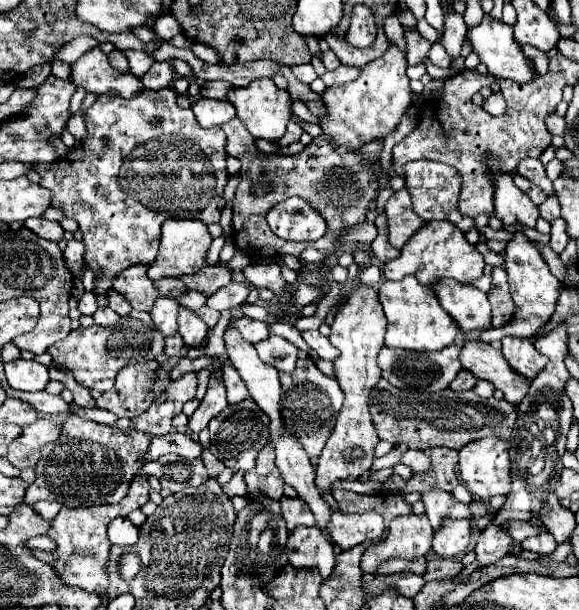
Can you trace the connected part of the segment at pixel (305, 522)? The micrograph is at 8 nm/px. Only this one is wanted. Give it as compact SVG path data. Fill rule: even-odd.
M281 499L281 515L287 523L287 531L291 533L297 527L313 527L315 519L311 515L311 511L307 509L307 505L301 499Z

